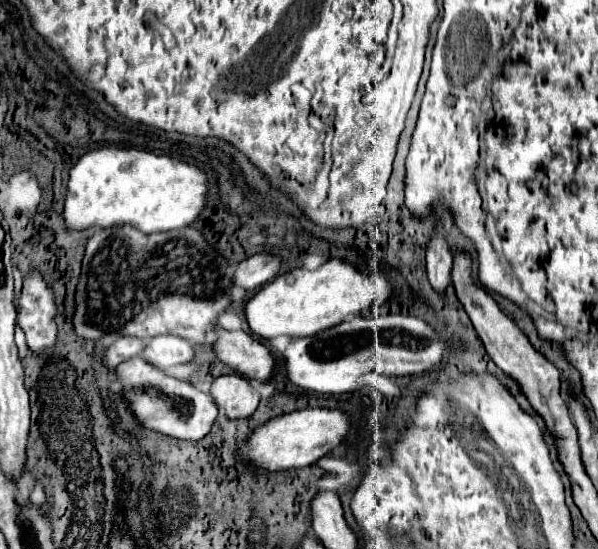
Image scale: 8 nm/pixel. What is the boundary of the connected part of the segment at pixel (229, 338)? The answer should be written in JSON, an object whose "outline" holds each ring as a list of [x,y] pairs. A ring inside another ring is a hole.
{"outline":[[[216,329],[212,347],[218,361],[248,379],[268,381],[274,371],[270,351],[246,331]]]}

